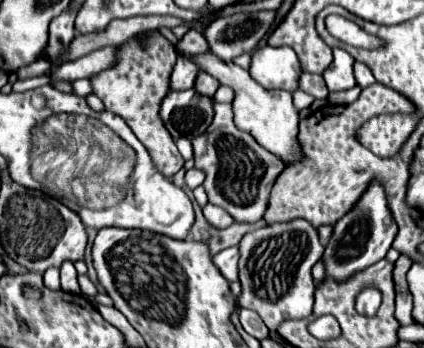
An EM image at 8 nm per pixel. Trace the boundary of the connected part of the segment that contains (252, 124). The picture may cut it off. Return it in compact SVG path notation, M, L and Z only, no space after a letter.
M200 54L200 56L196 56L196 62L202 70L206 70L210 76L214 76L220 84L226 84L234 90L234 102L232 102L234 124L240 130L250 132L258 144L262 144L266 150L276 154L284 164L300 158L300 146L298 146L298 138L296 138L296 134L298 134L298 112L292 104L290 92L284 92L284 90L268 92L266 88L260 88L260 84L256 84L252 80L252 76L248 76L248 70L236 66L234 62L218 60L216 56Z

